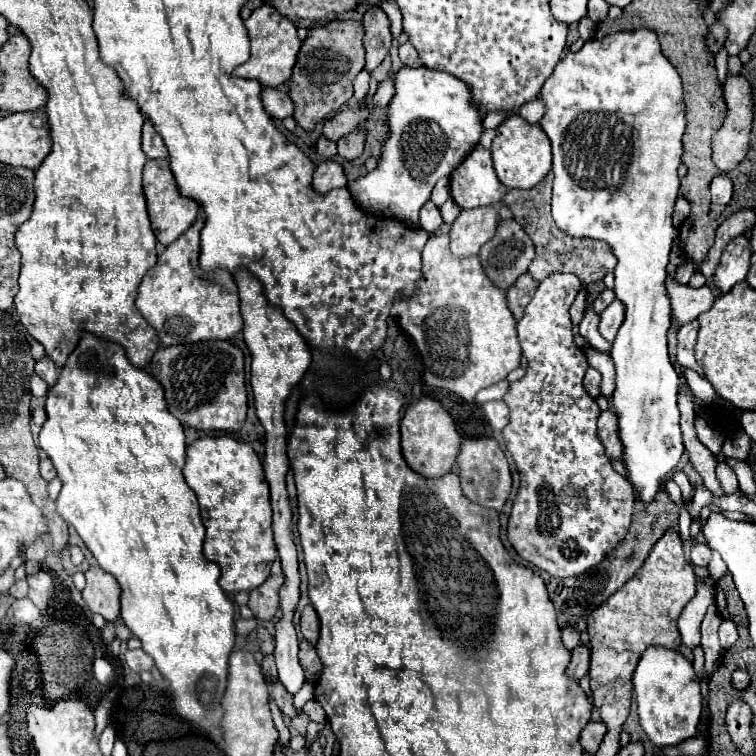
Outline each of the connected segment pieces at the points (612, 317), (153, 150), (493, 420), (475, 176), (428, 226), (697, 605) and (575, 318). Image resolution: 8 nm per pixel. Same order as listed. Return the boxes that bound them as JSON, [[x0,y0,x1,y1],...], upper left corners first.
[[598,300,624,342],[142,120,168,158],[482,400,508,430],[450,144,508,210],[418,204,442,234],[678,582,714,648],[570,288,586,324]]

